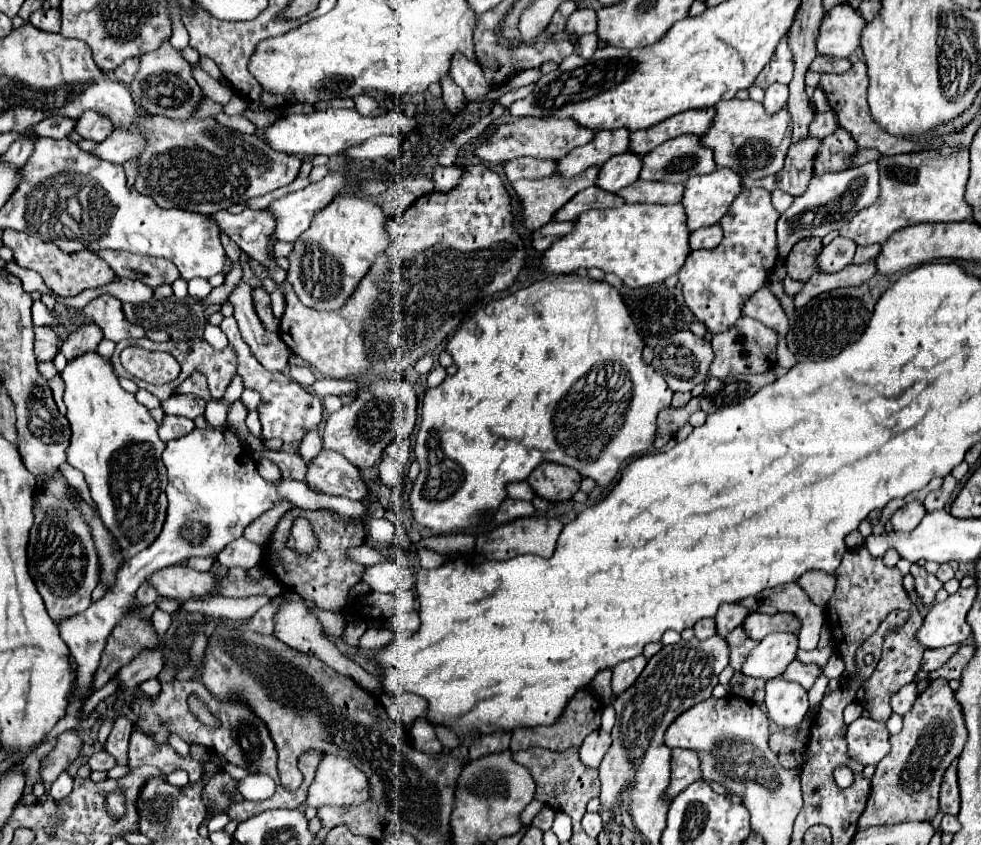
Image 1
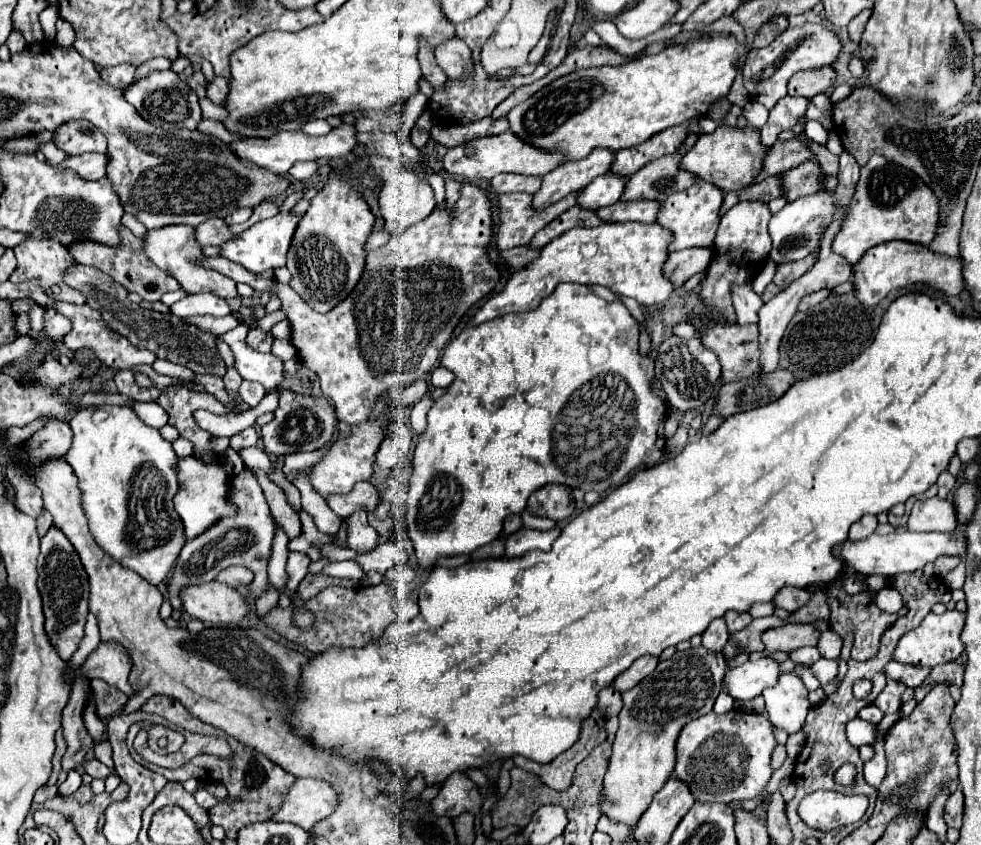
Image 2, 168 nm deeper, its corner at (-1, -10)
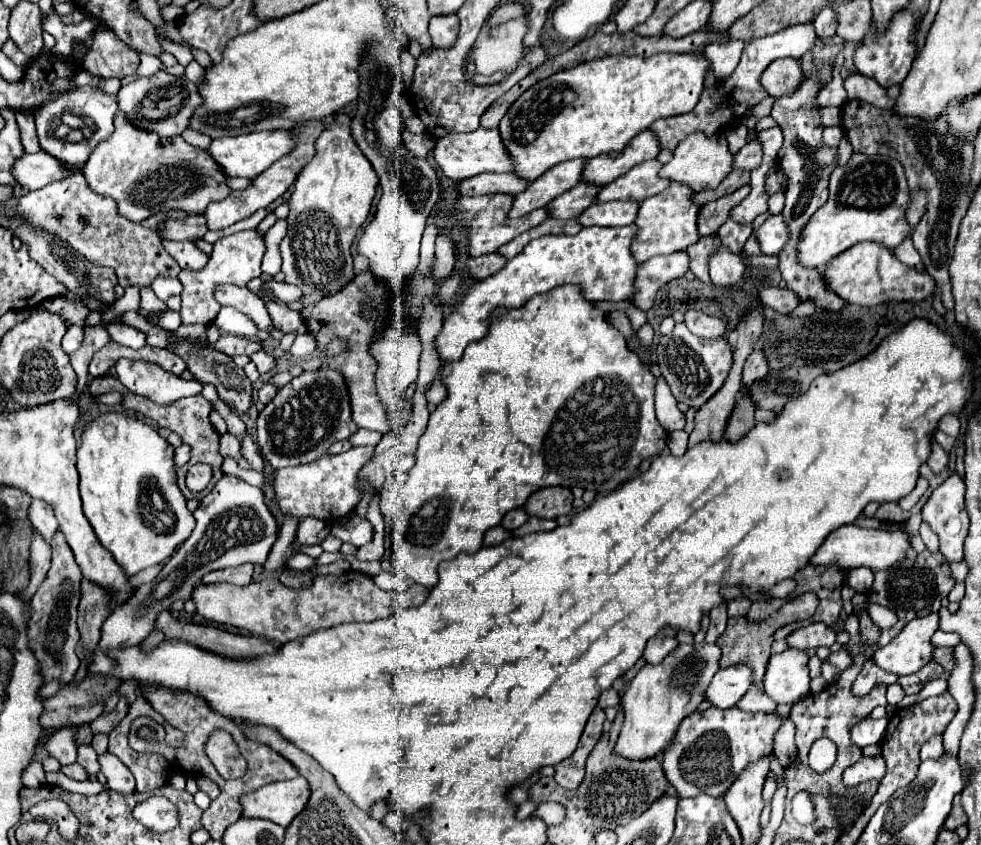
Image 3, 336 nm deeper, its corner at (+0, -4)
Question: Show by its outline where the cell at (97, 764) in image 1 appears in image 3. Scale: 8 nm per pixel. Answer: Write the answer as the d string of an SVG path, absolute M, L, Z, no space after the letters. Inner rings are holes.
M83 745L83 747L77 749L77 763L79 763L81 767L85 767L91 775L97 775L97 773L101 771L101 765L99 765L99 761L97 761L95 751L93 751L91 747L87 747L87 745Z

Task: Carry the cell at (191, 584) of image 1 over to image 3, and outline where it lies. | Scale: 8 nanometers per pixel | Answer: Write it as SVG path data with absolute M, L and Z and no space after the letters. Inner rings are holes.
M347 571L343 575L319 575L307 589L289 589L283 583L279 583L277 577L251 581L245 587L231 583L201 583L193 591L193 601L197 613L207 621L235 625L281 645L341 623L383 619L389 617L397 607L395 593L381 591L369 575L355 571Z

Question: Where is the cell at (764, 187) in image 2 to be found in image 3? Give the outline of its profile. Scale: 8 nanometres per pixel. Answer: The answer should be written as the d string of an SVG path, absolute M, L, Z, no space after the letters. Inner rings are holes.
M749 185L739 187L735 193L719 197L717 201L705 203L703 209L701 209L701 213L699 213L699 233L703 237L717 233L717 229L727 221L729 209L735 207L735 205L739 205L747 195L749 195Z

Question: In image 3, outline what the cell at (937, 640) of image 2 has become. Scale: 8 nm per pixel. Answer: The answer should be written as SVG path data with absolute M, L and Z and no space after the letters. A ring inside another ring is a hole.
M931 613L917 617L903 627L903 631L883 649L877 649L873 659L885 671L897 675L911 675L923 669L933 659L931 637L939 629L939 615Z

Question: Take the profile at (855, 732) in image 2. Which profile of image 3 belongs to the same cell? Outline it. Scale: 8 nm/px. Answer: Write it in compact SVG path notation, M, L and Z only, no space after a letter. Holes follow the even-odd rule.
M863 717L859 719L859 723L855 723L851 727L851 741L859 747L867 747L867 745L879 745L885 737L885 729L887 729L889 719L871 719L871 717Z

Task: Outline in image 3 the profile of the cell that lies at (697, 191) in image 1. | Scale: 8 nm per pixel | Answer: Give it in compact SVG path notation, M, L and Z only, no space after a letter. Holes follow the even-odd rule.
M671 183L665 191L659 195L653 195L651 199L645 199L641 203L639 215L635 219L635 225L639 227L639 235L633 241L633 255L639 263L645 263L647 259L655 255L669 255L673 251L685 251L689 245L699 241L699 229L697 229L697 217L701 211L701 205L693 201L695 191L687 187L685 183Z

